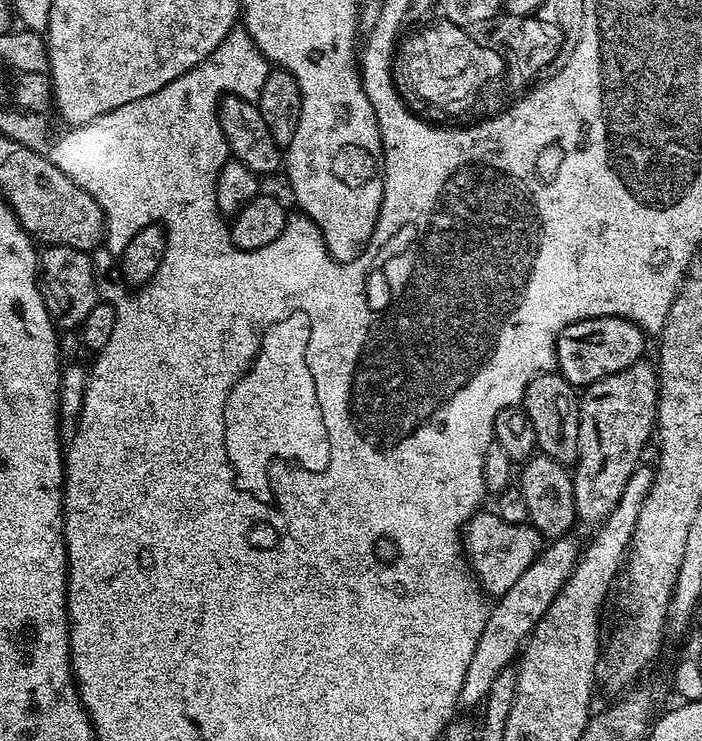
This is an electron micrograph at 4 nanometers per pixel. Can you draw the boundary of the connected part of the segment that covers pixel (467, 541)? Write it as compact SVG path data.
M481 510L468 521L462 533L462 548L466 553L466 559L476 577L480 581L480 587L489 597L499 598L510 590L510 586L521 578L526 570L542 549L542 537L540 531L525 522L523 524L511 524L503 521L492 510Z

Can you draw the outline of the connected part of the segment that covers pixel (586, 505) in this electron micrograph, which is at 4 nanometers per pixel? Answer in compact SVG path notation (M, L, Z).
M646 362L631 365L583 389L579 397L578 454L570 472L576 518L581 525L599 526L618 506L630 474L641 463L640 455L648 439L653 439L659 398L657 369Z

